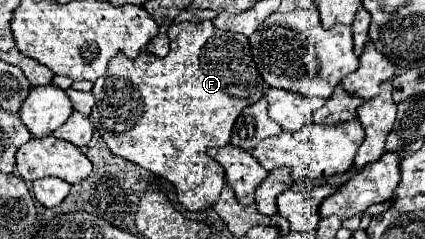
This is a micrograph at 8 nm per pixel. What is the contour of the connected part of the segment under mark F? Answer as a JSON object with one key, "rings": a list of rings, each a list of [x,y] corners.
{"rings":[[[211,21],[175,23],[169,27],[169,41],[171,51],[167,57],[141,51],[139,57],[129,59],[127,55],[117,53],[117,57],[109,61],[107,73],[95,81],[95,105],[89,119],[103,133],[101,139],[107,143],[111,153],[165,177],[177,185],[179,201],[187,209],[199,211],[213,205],[225,185],[225,171],[207,155],[207,149],[225,147],[229,143],[235,119],[247,105],[261,99],[265,83],[253,63],[249,39],[239,33],[217,29]]]}

